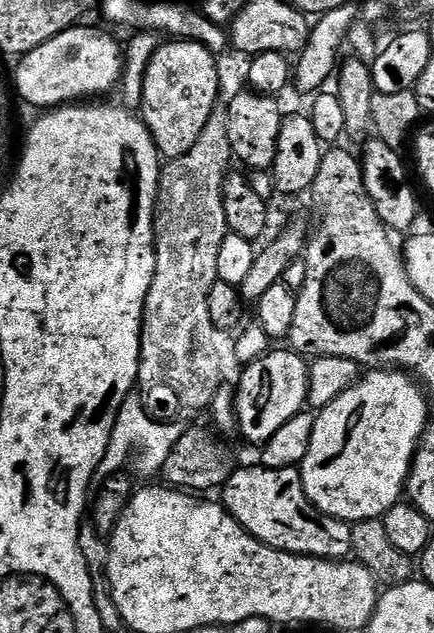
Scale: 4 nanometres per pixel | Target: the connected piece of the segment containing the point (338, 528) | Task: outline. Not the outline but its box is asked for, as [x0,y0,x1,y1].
[219,467,353,561]

